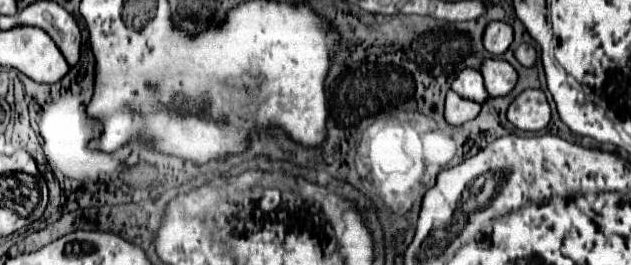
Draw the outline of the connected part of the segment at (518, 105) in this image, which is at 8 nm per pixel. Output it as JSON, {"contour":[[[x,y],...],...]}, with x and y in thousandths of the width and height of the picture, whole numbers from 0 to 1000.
{"contour":[[[856,336],[827,343],[805,404],[805,457],[827,494],[856,494],[872,464],[872,396]]]}

